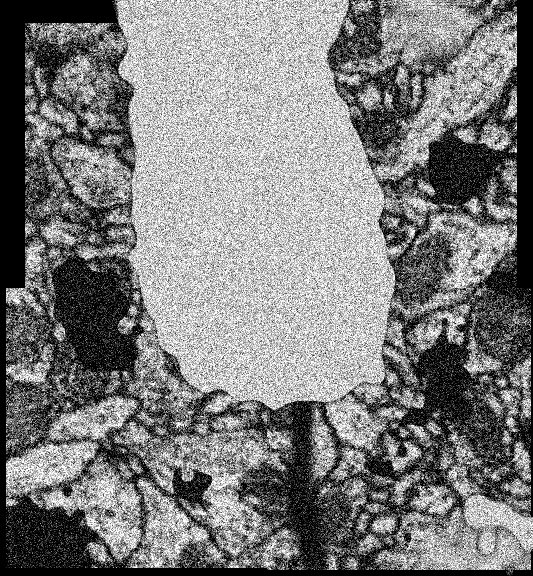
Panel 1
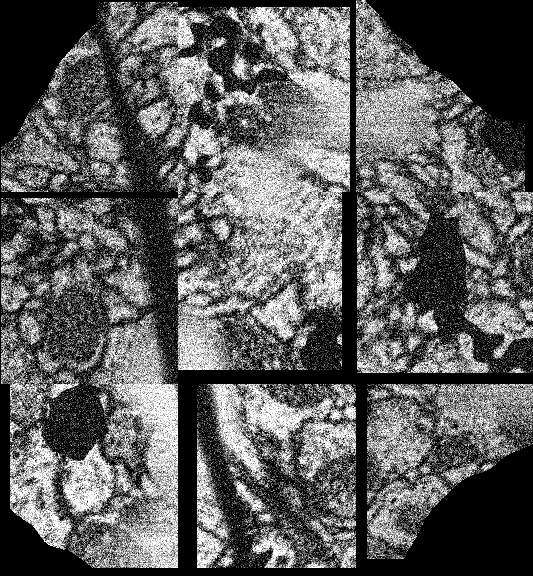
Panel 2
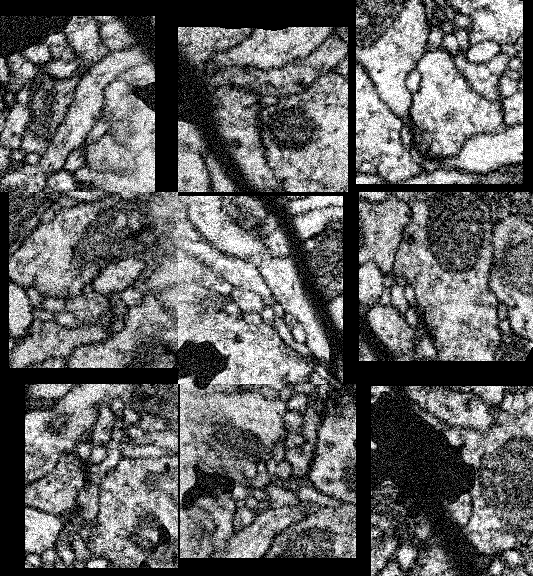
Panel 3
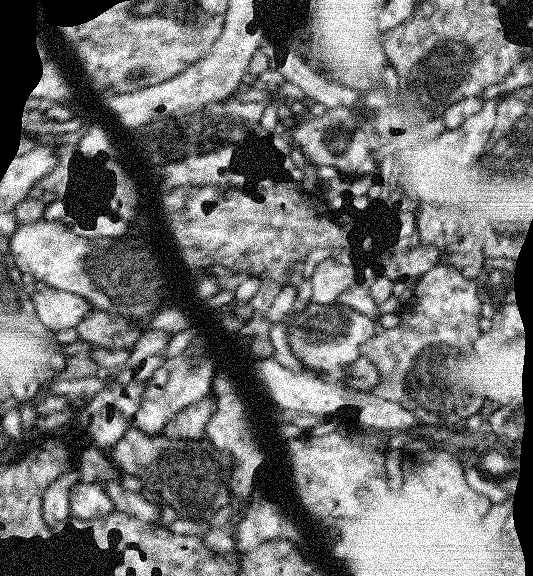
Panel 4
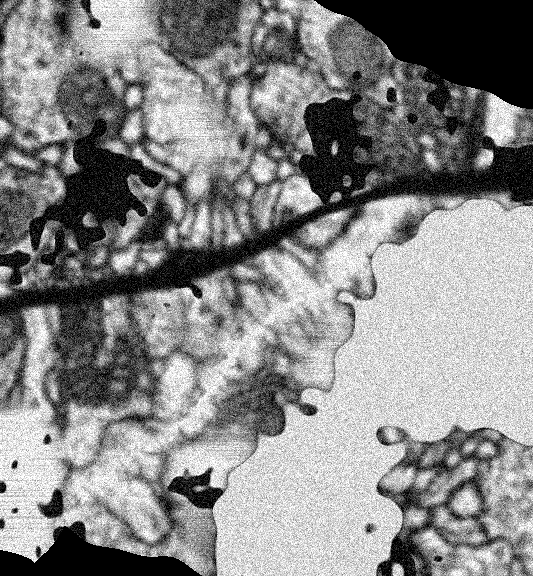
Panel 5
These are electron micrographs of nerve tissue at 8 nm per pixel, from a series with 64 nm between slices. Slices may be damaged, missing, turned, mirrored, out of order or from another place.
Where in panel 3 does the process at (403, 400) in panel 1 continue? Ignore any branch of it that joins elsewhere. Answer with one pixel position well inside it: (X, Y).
(103, 154)

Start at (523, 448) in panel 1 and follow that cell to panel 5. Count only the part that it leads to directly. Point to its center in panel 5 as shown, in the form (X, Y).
(412, 519)

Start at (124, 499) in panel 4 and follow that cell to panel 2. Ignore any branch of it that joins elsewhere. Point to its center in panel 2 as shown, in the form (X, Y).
(32, 333)

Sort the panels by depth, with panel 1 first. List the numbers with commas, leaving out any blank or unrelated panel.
1, 3, 5, 4, 2

